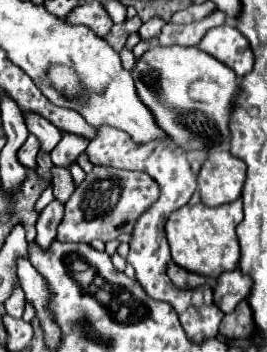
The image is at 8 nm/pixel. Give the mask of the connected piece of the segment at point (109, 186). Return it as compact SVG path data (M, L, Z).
M94 166L92 174L74 190L70 200L66 202L64 218L58 226L58 240L60 242L84 242L90 244L92 240L116 240L120 234L130 234L134 222L144 214L156 200L160 188L158 184L142 172L128 172L116 170L108 166Z

